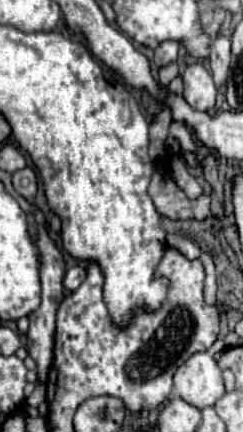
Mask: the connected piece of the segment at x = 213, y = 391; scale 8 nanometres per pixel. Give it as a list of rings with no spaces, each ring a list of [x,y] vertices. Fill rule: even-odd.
[[[209,351],[191,355],[173,377],[173,395],[197,409],[213,407],[223,395],[223,377],[217,361]]]

